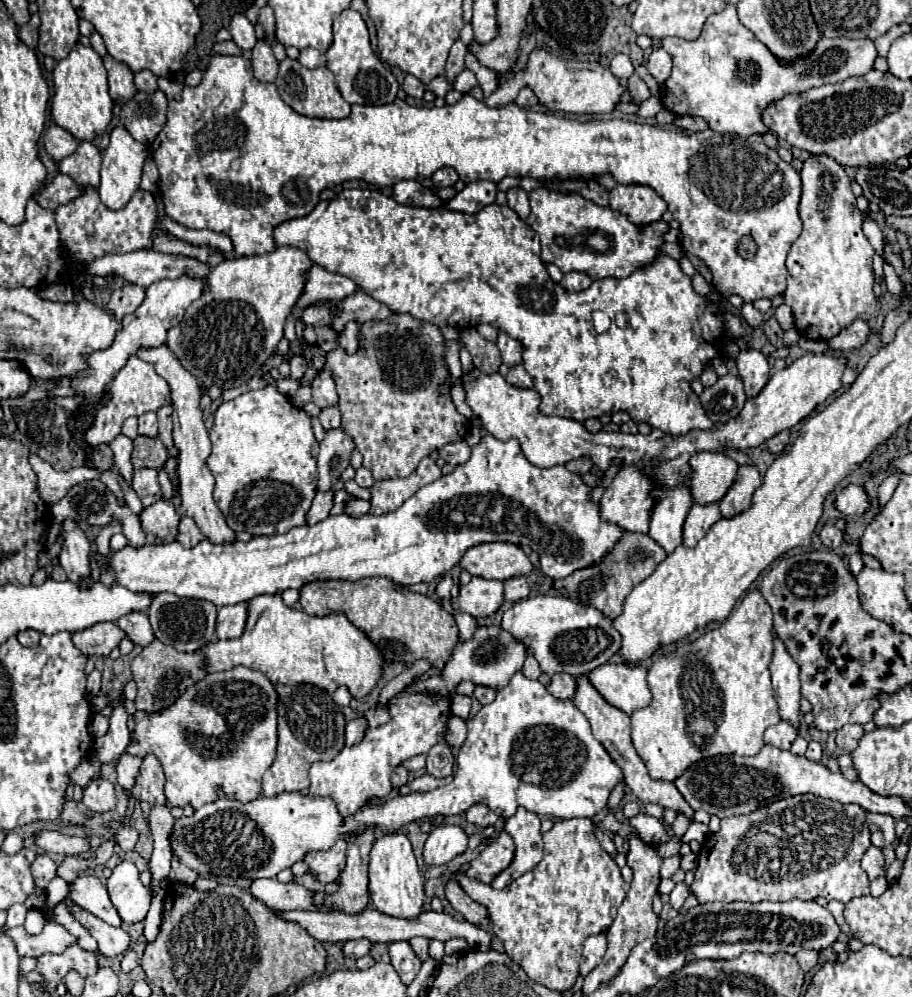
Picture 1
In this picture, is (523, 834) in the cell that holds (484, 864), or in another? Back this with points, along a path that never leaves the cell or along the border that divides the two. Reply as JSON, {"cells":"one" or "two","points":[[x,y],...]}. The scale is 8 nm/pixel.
{"cells":"two","points":[[490,885],[500,872],[503,872],[510,866],[515,856],[514,839],[508,832],[504,831]]}

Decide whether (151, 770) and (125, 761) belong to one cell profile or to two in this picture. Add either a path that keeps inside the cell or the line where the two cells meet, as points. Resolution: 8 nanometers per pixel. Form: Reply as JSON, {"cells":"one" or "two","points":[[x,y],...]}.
{"cells":"two","points":[[130,795],[132,788],[135,784],[136,776],[138,776],[140,766],[142,765],[143,756]]}

